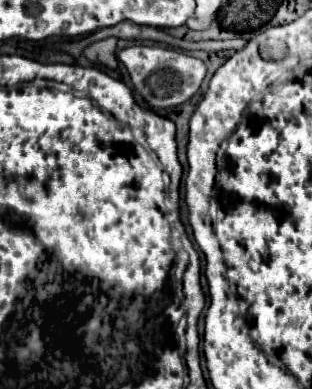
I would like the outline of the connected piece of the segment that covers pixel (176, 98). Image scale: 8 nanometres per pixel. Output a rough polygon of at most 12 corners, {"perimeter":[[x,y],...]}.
{"perimeter":[[130,46],[118,58],[150,108],[190,100],[204,62],[180,49]]}

